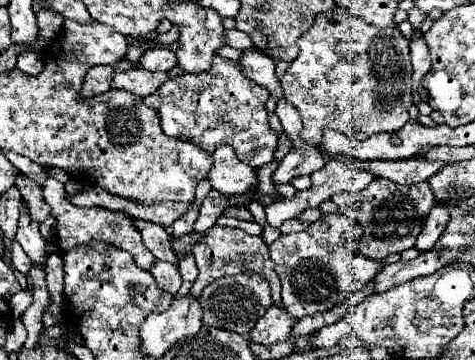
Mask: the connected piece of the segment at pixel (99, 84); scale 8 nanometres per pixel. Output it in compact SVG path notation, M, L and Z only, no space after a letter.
M120 60L114 66L92 66L86 76L84 76L84 84L82 84L82 96L98 96L110 90L110 80L114 76L114 72L122 72L122 70L130 70L134 68L130 62Z

